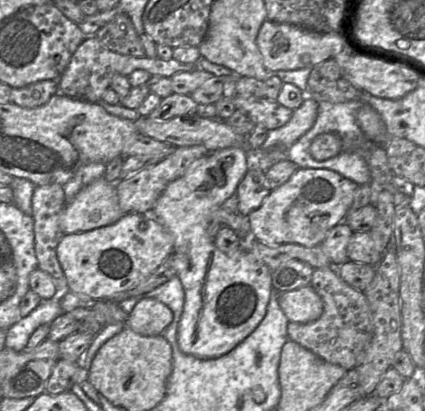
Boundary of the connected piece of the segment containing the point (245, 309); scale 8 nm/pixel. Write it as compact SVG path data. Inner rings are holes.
M224 148L195 160L180 178L171 182L156 200L152 215L172 234L176 276L184 290L184 306L178 324L177 342L180 350L199 358L218 358L235 348L247 338L264 318L269 303L272 286L270 270L251 252L256 240L247 216L228 213L226 226L234 231L239 239L238 252L222 252L208 235L210 215L231 195L248 171L248 150L243 148Z

